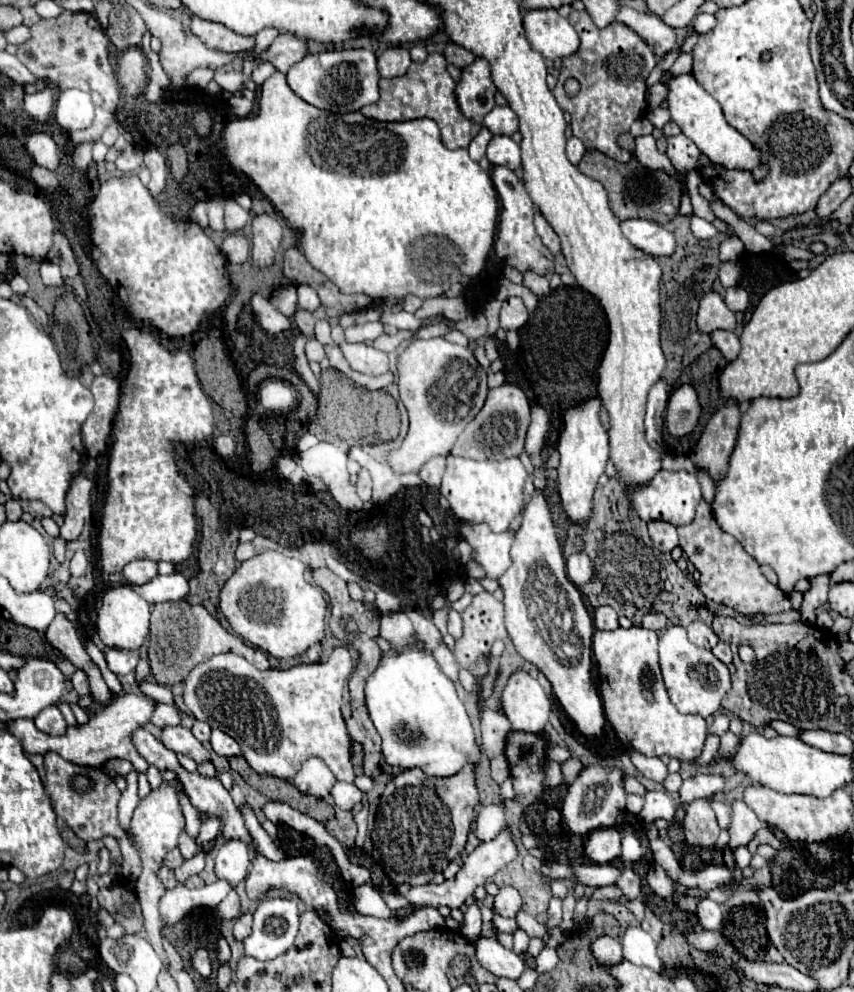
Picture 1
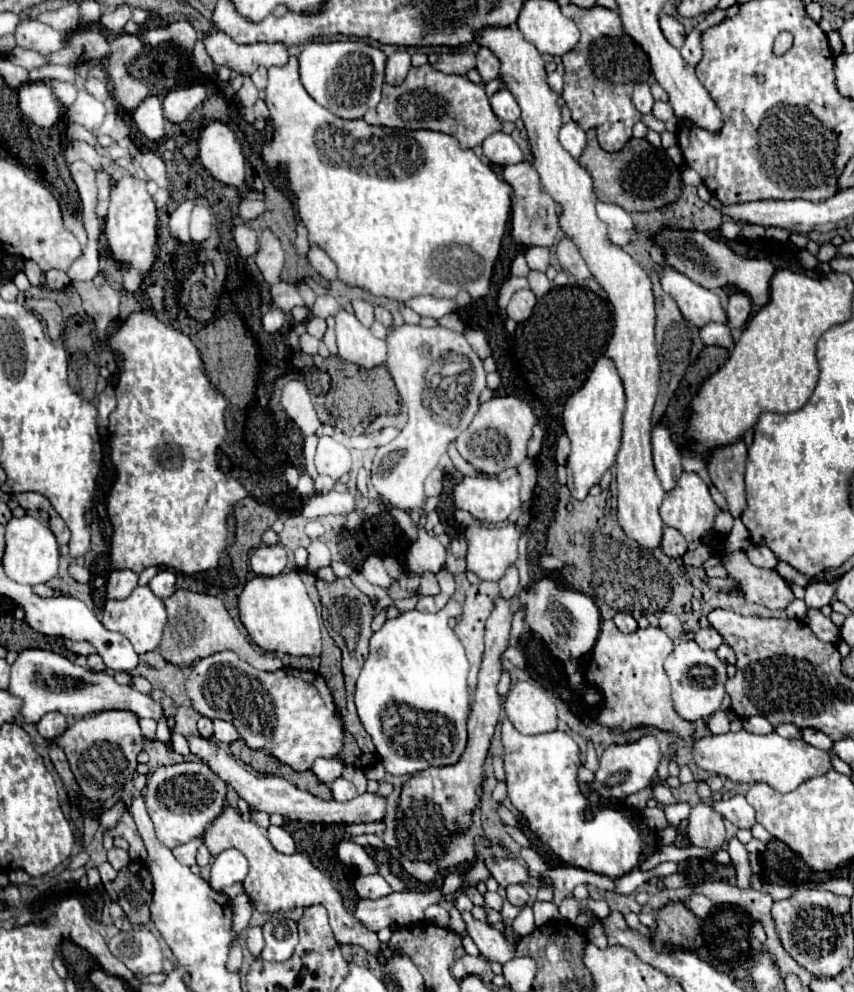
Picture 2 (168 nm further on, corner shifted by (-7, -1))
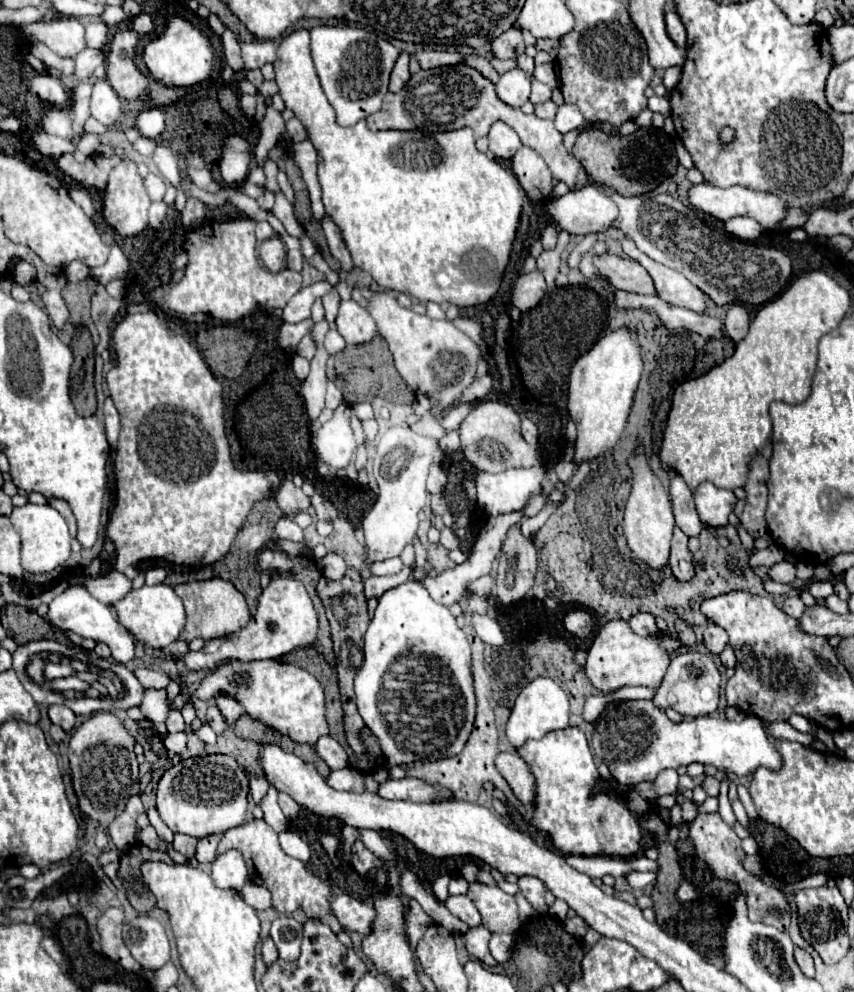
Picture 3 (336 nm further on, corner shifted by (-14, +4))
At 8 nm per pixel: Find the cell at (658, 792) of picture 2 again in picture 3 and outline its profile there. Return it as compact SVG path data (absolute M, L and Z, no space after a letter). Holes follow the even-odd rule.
M678 794L678 796L676 796L676 804L682 808L682 814L684 814L682 820L684 820L684 822L692 822L692 820L696 818L698 810L694 808L694 804L692 804L688 798L684 798L682 794ZM688 816L690 816L690 818L688 818Z

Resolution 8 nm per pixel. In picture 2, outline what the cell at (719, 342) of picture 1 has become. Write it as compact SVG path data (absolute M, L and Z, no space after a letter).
M707 323L705 327L699 329L699 337L705 345L719 345L725 349L733 347L731 329L725 323Z

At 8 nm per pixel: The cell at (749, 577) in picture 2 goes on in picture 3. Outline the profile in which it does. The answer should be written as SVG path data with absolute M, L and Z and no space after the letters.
M782 560L782 562L776 562L776 564L770 568L768 576L770 576L770 580L774 580L774 582L790 584L790 582L796 580L796 568L794 568L792 562Z

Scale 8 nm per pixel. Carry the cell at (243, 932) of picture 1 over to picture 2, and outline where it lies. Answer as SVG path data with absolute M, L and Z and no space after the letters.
M249 927L247 933L247 947L251 951L253 957L259 957L263 951L263 935L261 935L261 927Z

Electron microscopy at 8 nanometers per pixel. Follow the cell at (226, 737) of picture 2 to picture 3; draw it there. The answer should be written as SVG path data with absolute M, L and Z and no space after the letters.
M218 696L216 706L220 708L222 716L228 720L228 726L234 726L236 720L244 714L244 708L232 696Z

